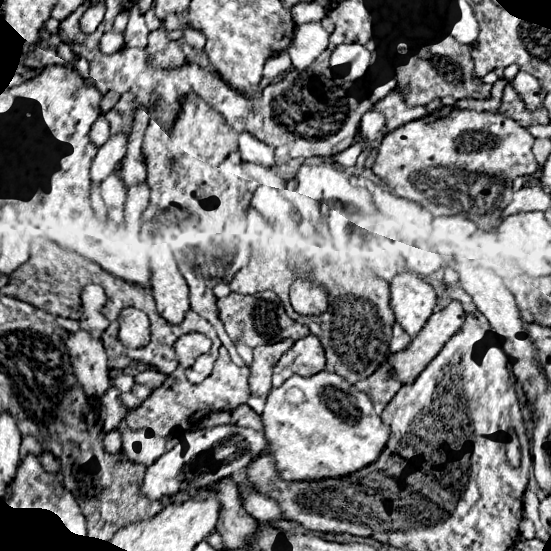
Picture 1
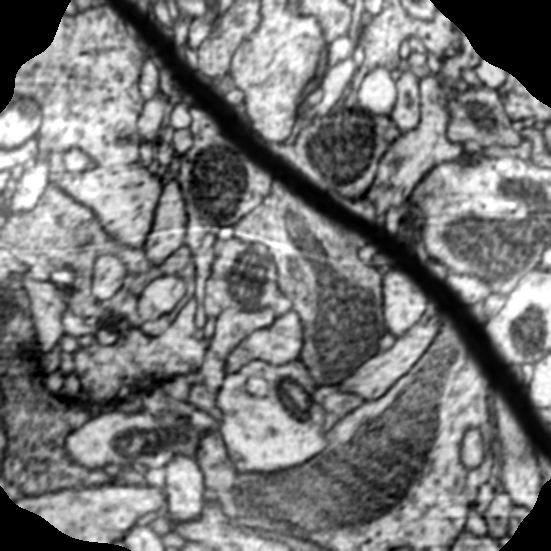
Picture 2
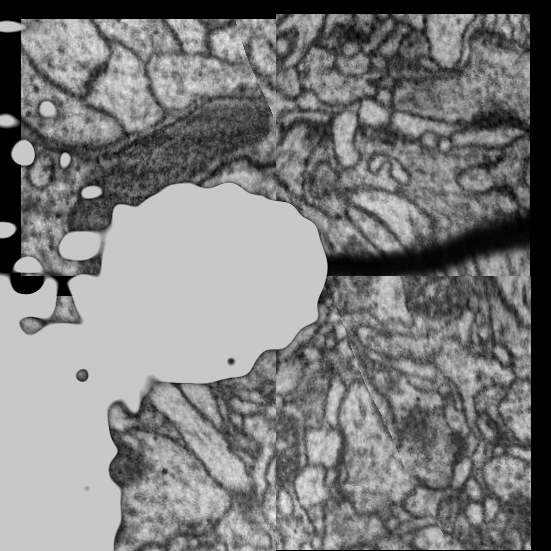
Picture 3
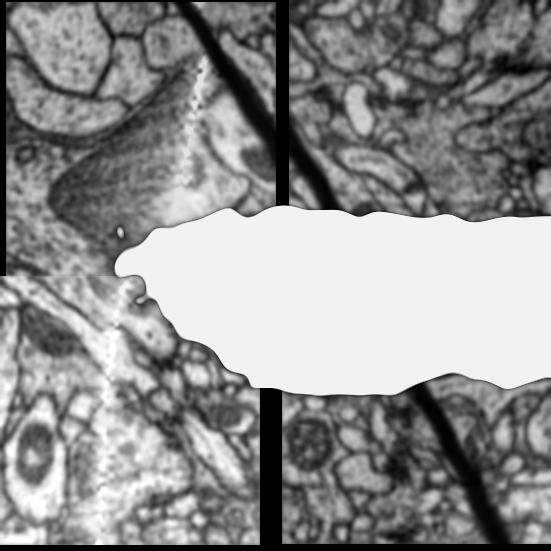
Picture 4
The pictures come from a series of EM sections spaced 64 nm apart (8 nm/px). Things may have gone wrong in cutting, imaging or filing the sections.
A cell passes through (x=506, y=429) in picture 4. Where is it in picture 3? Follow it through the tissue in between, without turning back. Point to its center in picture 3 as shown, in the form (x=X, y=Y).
(x=490, y=432)

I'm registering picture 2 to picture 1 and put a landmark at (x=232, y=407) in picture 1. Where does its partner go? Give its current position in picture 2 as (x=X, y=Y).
(x=183, y=380)

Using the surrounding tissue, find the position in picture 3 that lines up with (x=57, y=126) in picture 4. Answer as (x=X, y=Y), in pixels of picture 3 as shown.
(x=64, y=137)

